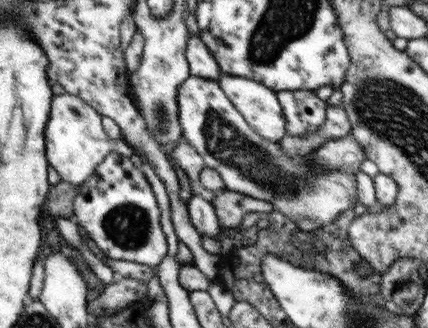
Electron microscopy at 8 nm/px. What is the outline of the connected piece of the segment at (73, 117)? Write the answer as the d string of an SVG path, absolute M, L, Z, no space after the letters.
M71 94L54 95L50 121L47 129L49 163L59 177L77 188L88 182L95 168L111 154L110 137L101 127L100 112L84 99Z

